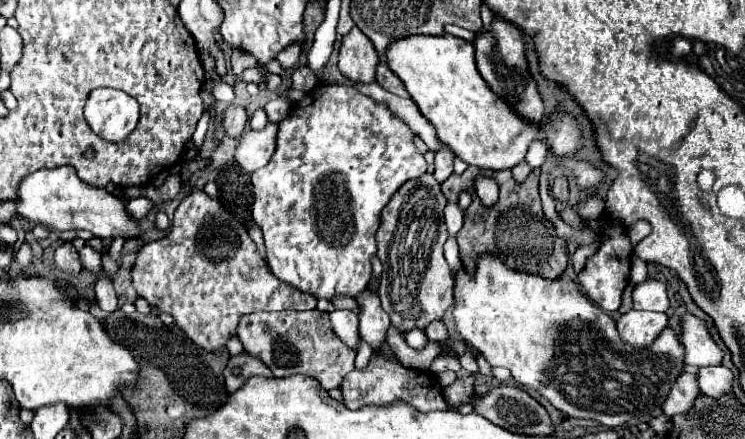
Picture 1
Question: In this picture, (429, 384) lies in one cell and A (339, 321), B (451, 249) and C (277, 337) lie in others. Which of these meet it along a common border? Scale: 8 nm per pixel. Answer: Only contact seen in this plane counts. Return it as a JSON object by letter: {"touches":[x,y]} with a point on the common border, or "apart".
{"A":"apart","B":"apart","C":{"touches":[346,375]}}

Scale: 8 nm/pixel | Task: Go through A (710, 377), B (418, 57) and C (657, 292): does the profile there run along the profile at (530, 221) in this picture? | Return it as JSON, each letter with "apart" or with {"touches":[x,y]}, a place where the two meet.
{"A":"apart","B":{"touches":[501,169]},"C":"apart"}

